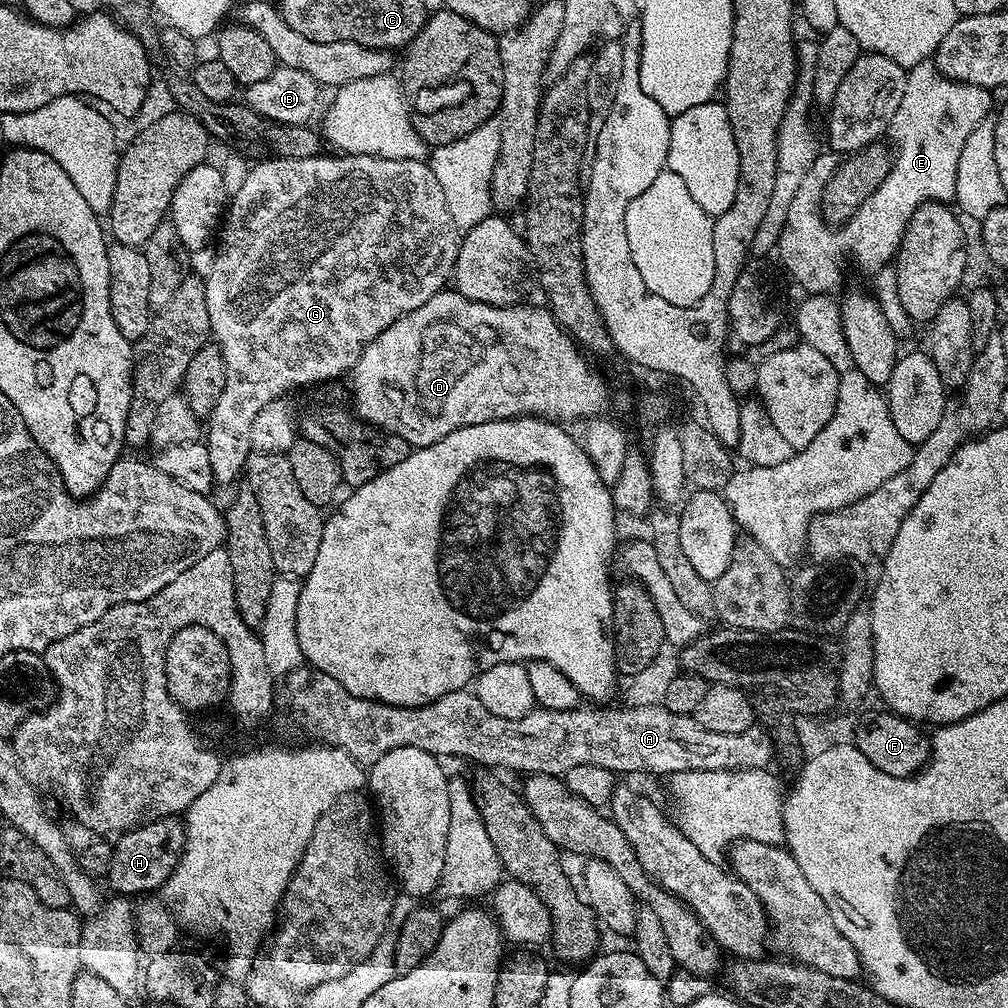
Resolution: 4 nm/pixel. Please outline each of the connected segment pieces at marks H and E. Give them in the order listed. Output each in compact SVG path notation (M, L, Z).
M179 815L158 816L154 820L141 822L115 837L106 883L116 891L113 893L124 898L133 898L139 892L155 893L152 891L163 889L170 874L180 865L185 846L186 830Z
M932 62L915 65L907 69L907 73L906 90L902 94L900 108L894 114L890 125L890 136L896 139L897 144L897 148L894 148L890 174L886 174L886 178L876 187L874 194L866 198L862 207L843 226L837 227L840 228L837 232L831 232L829 229L831 227L820 211L820 204L826 182L836 171L838 156L831 150L825 150L821 156L816 156L820 144L816 141L815 134L808 132L807 128L809 89L800 86L792 93L776 139L774 191L770 194L770 206L766 206L766 214L762 222L756 224L751 255L753 257L764 256L767 252L774 251L776 243L780 240L780 260L784 263L785 270L792 275L793 282L805 288L805 293L835 293L835 288L844 280L844 259L851 252L857 266L865 268L868 274L876 273L884 264L893 263L914 210L918 210L918 206L922 206L927 200L952 202L956 199L956 167L960 151L966 138L970 136L970 132L978 126L980 120L986 118L988 112L993 111L993 93L982 86L963 84L941 76L935 63Z

